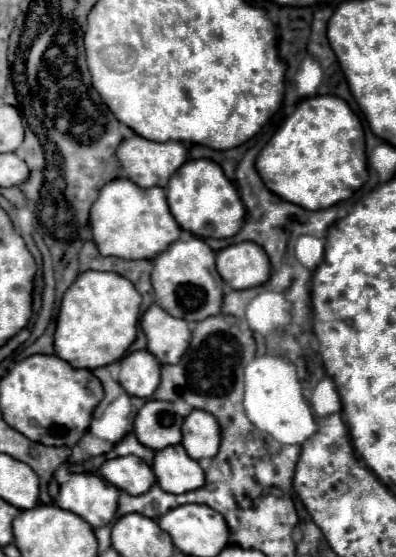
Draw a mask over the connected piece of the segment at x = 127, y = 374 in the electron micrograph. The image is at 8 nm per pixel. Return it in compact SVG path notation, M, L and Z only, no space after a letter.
M148 350L130 352L120 362L120 384L130 396L150 398L160 382L162 364Z

